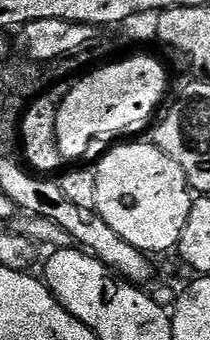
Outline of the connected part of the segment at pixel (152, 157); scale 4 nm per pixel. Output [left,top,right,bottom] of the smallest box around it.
[96,141,192,253]

